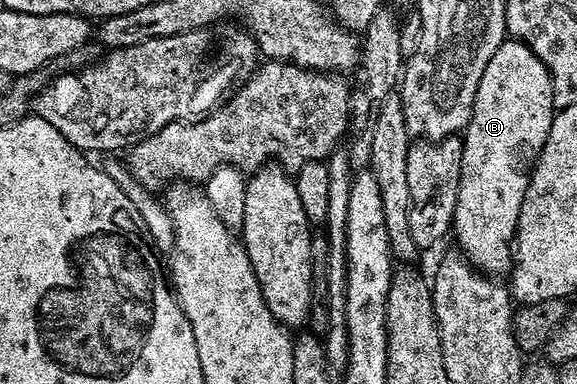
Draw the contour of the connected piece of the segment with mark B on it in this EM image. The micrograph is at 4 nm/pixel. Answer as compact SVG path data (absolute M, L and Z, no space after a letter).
M504 40L500 48L488 60L484 76L480 76L480 88L476 88L476 100L470 123L462 138L462 171L460 192L456 196L456 212L452 238L458 241L457 249L476 270L487 276L502 276L511 269L514 234L518 231L520 204L524 204L524 192L528 188L534 159L548 140L552 120L556 113L554 89L548 68L522 42Z

